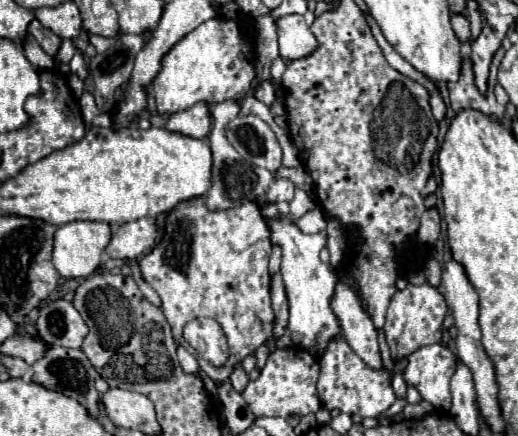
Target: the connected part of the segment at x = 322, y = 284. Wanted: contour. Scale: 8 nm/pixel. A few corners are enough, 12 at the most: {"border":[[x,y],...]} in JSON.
{"border":[[266,220],[282,246],[296,346],[324,354],[340,336],[338,276],[318,254],[326,234]]}

